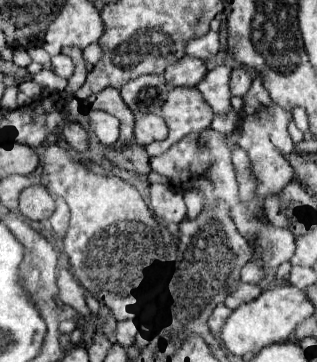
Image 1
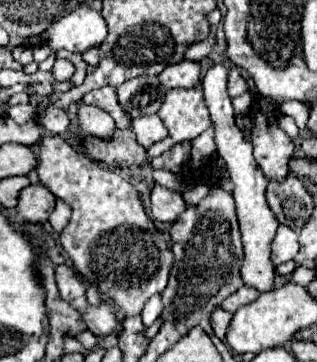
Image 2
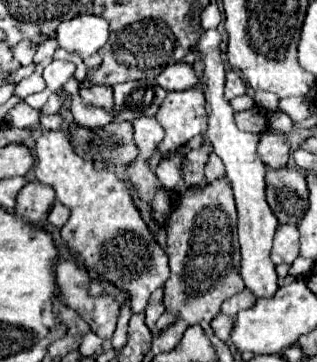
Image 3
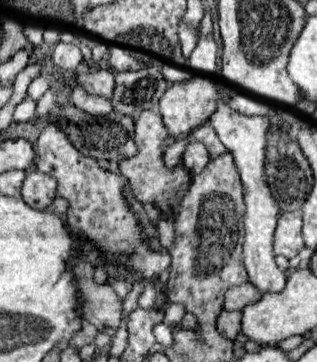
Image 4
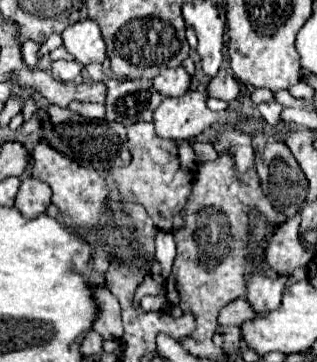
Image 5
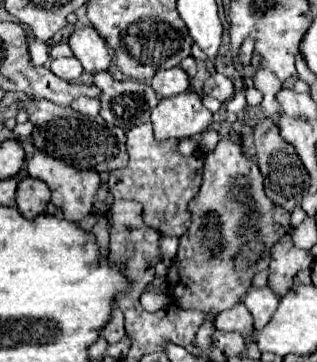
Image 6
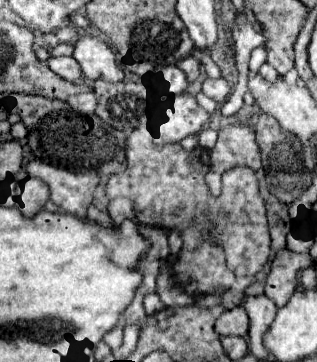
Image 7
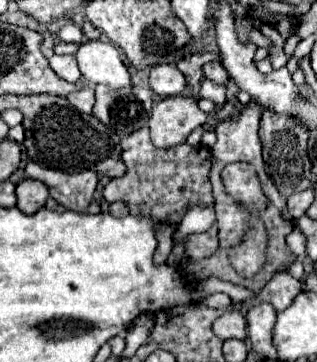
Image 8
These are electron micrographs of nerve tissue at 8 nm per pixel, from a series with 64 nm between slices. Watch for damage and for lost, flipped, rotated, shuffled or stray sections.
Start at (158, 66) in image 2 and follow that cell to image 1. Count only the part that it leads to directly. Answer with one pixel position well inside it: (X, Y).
(145, 33)

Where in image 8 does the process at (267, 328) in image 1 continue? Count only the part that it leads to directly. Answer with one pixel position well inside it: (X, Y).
(313, 321)

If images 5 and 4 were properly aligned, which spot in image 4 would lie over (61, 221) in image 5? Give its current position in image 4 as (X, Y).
(65, 213)

